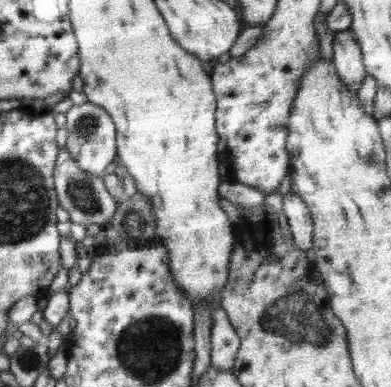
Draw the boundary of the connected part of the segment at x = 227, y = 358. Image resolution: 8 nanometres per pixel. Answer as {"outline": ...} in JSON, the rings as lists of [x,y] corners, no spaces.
{"outline":[[[216,308],[211,315],[210,332],[211,366],[218,370],[232,371],[240,346],[240,337],[231,325],[224,309]]]}

